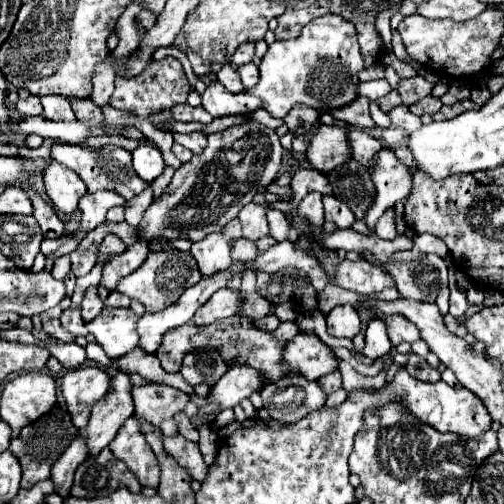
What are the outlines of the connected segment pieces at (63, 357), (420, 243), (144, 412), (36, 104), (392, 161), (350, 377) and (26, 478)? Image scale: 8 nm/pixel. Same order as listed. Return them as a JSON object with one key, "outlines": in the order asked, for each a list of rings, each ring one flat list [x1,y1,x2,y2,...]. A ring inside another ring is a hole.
{"outlines":[[[33,331,33,335,37,339,41,339,53,357,59,359,59,363,63,365,63,369,77,369,81,367,85,361,87,361,87,355,85,355,85,349,77,343,61,343,61,341,51,341,49,335,45,331]],[[417,235,415,243,413,243,413,249,421,251,421,253,435,253,439,257,447,257,449,255,447,247,435,235]],[[151,383,151,387,133,387,133,399,135,419,139,423,151,423,159,427,165,419,171,419,175,413,185,409,189,395,169,385]],[[27,97,27,99,19,99,15,103,15,109,21,113,21,115,41,115,43,113,43,107,41,107,41,101,37,97]],[[381,149,369,167,369,175,375,183,375,199,361,221,367,223,369,231,375,235,379,217,411,193,411,173,407,173,407,165,403,165,391,149]],[[339,361,339,371,343,375,343,389,357,391,357,389,379,389,387,381,387,371,381,371,377,377,365,377,357,373,347,361]],[[57,405,53,407,47,415,43,415,41,419,29,423,27,427,21,429,21,435,17,439,11,441,11,451,19,457,21,469,23,469,23,479,21,479,21,487,33,487,39,481,45,481,51,477,51,467,53,463,61,457,61,453,71,445,71,441,77,437,77,427,71,419,71,413]]]}

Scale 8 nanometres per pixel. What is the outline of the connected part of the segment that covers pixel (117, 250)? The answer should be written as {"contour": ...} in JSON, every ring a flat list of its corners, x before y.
{"contour":[[108,233,99,246,98,256,106,254,121,254,127,249,127,246,112,233]]}

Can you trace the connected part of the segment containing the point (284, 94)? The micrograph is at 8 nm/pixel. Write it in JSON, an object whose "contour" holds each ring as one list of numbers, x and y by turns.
{"contour":[[323,15,309,21,297,39,275,41,269,45,259,65,259,83,245,89,245,93,259,97,263,103,261,107,273,117,285,117,293,103,311,105,317,111,337,109,337,105,347,105,357,97,355,85,359,83,357,73,361,69,363,59,359,53,355,25,351,25,351,21,343,21,339,15]]}

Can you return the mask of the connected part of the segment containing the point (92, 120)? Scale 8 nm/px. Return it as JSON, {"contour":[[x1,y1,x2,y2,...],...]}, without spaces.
{"contour":[[71,97,71,107,73,107,75,115,81,117,81,119,85,119,85,121,89,121,89,125,99,125,99,121,103,121,101,109,91,99]]}

